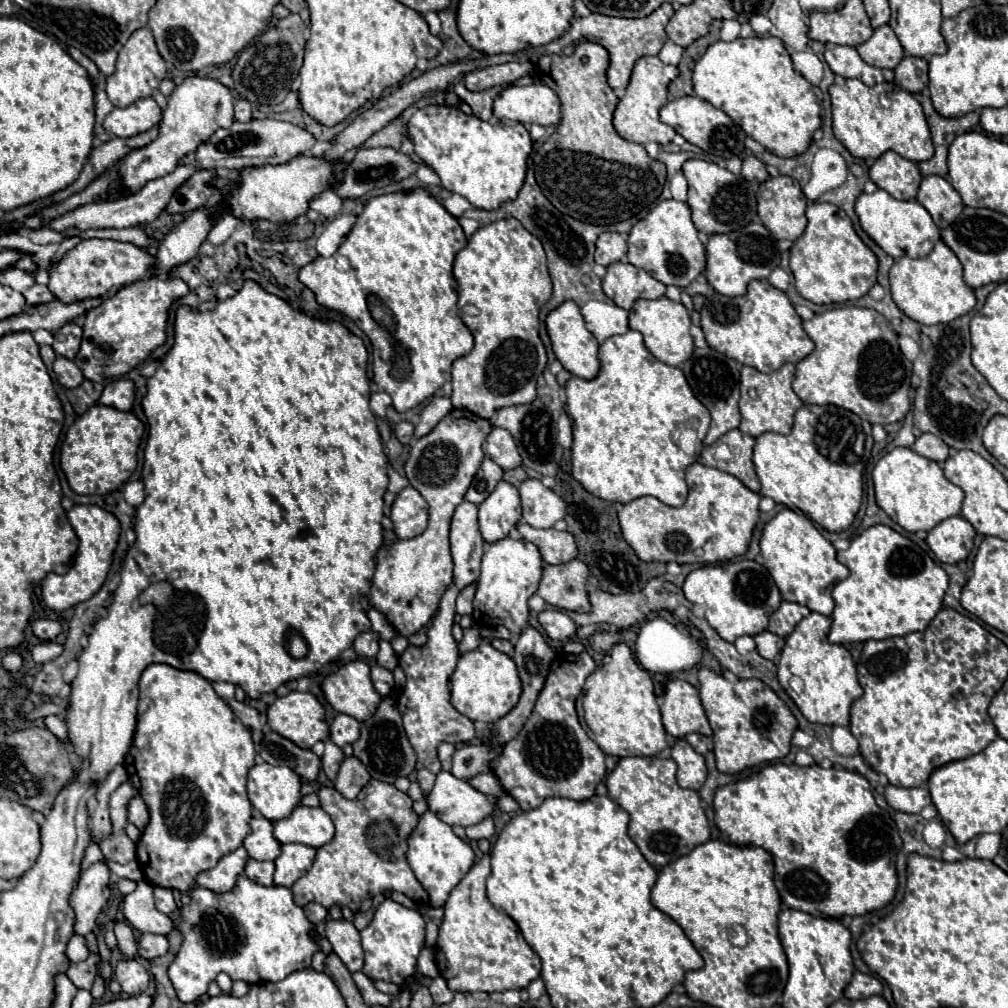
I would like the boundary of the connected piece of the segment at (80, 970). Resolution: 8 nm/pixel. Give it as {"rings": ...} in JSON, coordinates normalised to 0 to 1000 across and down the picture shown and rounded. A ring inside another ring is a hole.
{"rings":[[[91,946],[83,954],[69,956],[65,968],[73,974],[73,978],[89,982],[91,976],[93,976],[93,966],[95,966],[95,956],[97,956],[98,950],[97,946]]]}

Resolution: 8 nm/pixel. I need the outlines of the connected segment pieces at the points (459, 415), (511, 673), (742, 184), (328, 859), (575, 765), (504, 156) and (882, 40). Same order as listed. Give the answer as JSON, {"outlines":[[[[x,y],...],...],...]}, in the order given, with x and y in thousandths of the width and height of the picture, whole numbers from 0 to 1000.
{"outlines":[[[[448,407],[435,423],[409,440],[403,456],[403,474],[425,498],[425,524],[407,536],[393,536],[387,550],[373,556],[365,595],[367,601],[379,607],[395,631],[409,631],[421,623],[435,605],[437,593],[448,577],[448,552],[444,526],[450,504],[460,496],[460,490],[480,454],[478,438],[488,427],[488,421],[464,407]]],[[[478,635],[472,645],[456,651],[446,677],[448,677],[448,700],[462,712],[476,714],[482,718],[488,718],[496,714],[500,708],[504,708],[504,704],[512,700],[518,687],[518,677],[514,673],[512,659],[508,657],[506,651],[488,643],[484,635]]],[[[681,159],[677,171],[683,179],[683,204],[687,208],[688,224],[698,232],[720,232],[726,228],[734,228],[750,216],[750,194],[744,183],[714,167],[708,161],[700,159]]],[[[367,774],[351,794],[341,792],[331,782],[317,782],[313,788],[319,804],[329,812],[333,827],[325,837],[313,841],[310,861],[288,881],[296,899],[315,895],[327,901],[335,897],[355,905],[361,891],[369,891],[381,883],[395,883],[411,895],[417,895],[417,891],[425,895],[425,887],[417,881],[417,875],[403,855],[403,829],[411,823],[415,810],[409,804],[409,794],[401,786],[391,778]]],[[[583,647],[554,649],[546,661],[546,669],[524,716],[512,732],[498,740],[496,752],[488,754],[488,766],[496,774],[502,788],[506,788],[518,804],[534,802],[546,790],[583,794],[589,790],[591,778],[601,770],[601,750],[575,720],[569,702],[579,675],[589,665],[591,659]]],[[[421,105],[403,121],[403,135],[409,139],[411,153],[435,173],[438,185],[450,192],[460,194],[472,206],[490,208],[498,200],[510,198],[516,185],[520,183],[522,157],[528,151],[528,139],[524,135],[524,129],[516,121],[486,123],[446,105]]],[[[881,24],[869,28],[867,34],[859,42],[849,46],[849,50],[857,62],[861,62],[863,65],[869,65],[869,67],[887,69],[891,65],[891,62],[897,58],[897,50]]]]}

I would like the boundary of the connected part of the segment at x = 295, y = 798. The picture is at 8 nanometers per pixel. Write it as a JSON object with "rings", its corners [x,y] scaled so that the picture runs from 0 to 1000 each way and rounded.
{"rings":[[[256,758],[246,766],[244,778],[250,800],[266,813],[286,812],[298,798],[298,772],[284,760]]]}

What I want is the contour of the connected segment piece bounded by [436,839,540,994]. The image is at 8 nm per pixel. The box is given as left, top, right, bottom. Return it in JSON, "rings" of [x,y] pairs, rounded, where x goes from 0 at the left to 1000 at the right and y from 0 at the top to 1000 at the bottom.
{"rings":[[[477,832],[474,839],[479,844],[480,851],[476,855],[472,855],[466,865],[454,875],[454,879],[450,879],[448,887],[444,889],[442,897],[440,897],[440,911],[435,923],[435,933],[433,933],[433,958],[437,962],[437,968],[442,972],[444,980],[448,984],[500,984],[500,982],[516,982],[522,980],[528,972],[532,972],[536,968],[536,950],[530,946],[530,942],[520,935],[514,919],[510,917],[510,913],[492,903],[484,889],[482,889],[482,871],[486,869],[486,841],[487,837],[483,832]]]}

